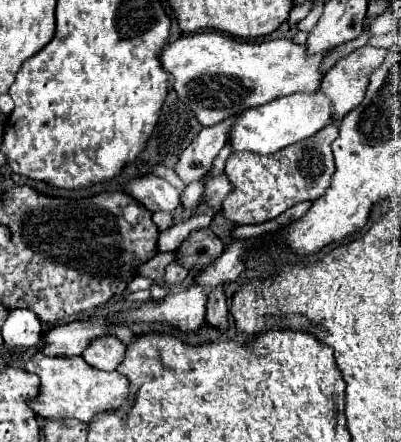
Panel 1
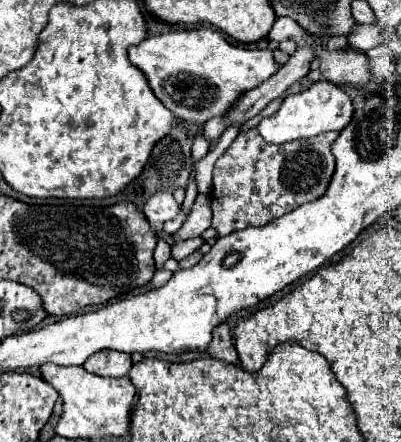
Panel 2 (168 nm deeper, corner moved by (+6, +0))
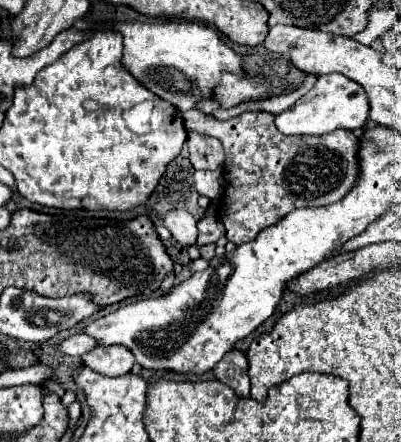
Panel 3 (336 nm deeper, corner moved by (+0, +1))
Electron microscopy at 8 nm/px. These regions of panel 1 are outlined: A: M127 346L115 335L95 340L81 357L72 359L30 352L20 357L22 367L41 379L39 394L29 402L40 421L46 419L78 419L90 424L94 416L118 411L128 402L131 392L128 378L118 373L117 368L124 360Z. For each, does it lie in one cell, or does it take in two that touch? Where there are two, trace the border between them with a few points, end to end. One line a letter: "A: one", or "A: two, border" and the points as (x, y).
A: two, border (82, 356), (95, 368), (107, 371), (116, 370)

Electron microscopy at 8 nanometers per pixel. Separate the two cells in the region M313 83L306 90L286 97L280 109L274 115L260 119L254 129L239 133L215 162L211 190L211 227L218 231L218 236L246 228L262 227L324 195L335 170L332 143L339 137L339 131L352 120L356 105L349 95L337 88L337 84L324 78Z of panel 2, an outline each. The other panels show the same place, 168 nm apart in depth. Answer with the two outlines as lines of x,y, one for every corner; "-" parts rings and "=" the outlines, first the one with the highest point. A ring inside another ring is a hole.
324,78
313,83
306,90
286,97
274,115
260,119
255,128
257,134
264,138
265,143
283,146
283,143
316,138
326,132
339,133
343,127
348,125
356,108
349,95
345,95
344,91
337,88
337,84
=
256,128
239,133
214,164
211,227
218,231
220,237
246,228
262,227
290,213
300,205
322,197
334,174
335,159
332,156
331,146
338,137
337,132
326,132
316,138
291,141
283,143
283,146
272,146
270,143
265,143
264,138
257,134

